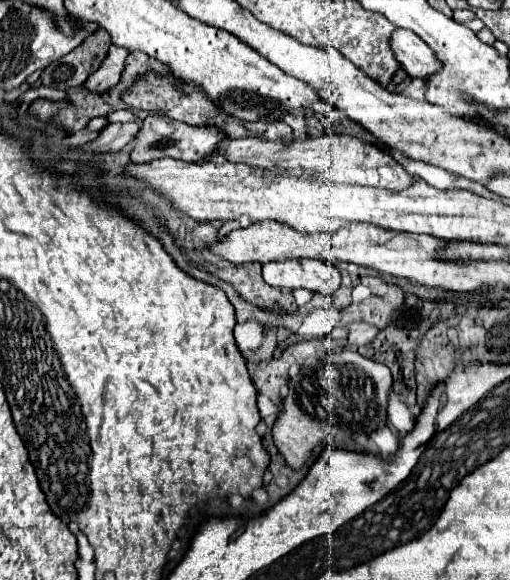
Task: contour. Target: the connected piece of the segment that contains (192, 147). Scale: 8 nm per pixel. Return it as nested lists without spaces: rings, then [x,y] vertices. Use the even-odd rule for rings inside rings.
[[[152,113],[144,119],[144,125],[134,139],[134,147],[130,153],[132,163],[146,163],[146,161],[156,161],[162,157],[172,157],[172,159],[182,159],[182,161],[194,161],[202,163],[216,155],[218,143],[224,141],[226,135],[218,127],[204,127],[204,125],[186,125],[182,121],[172,121],[166,115]]]

